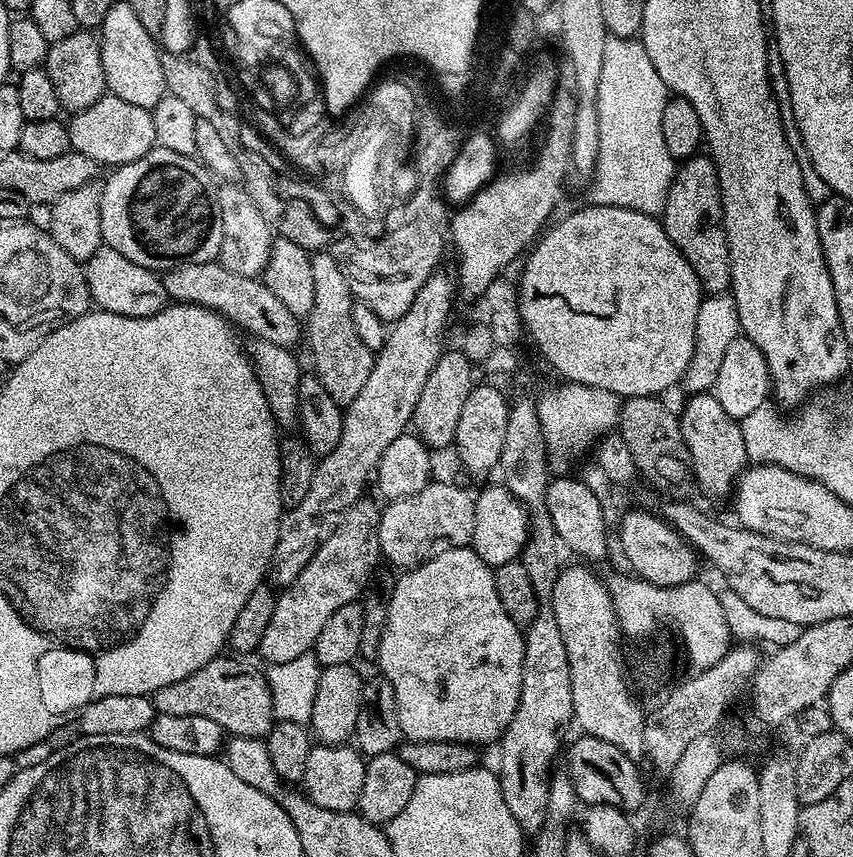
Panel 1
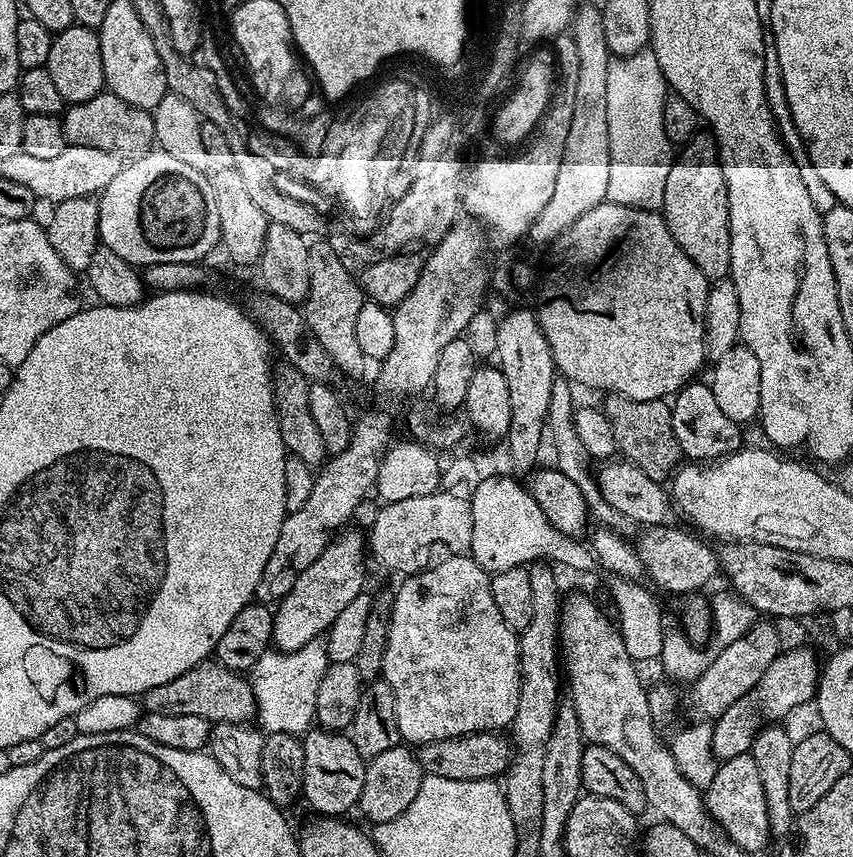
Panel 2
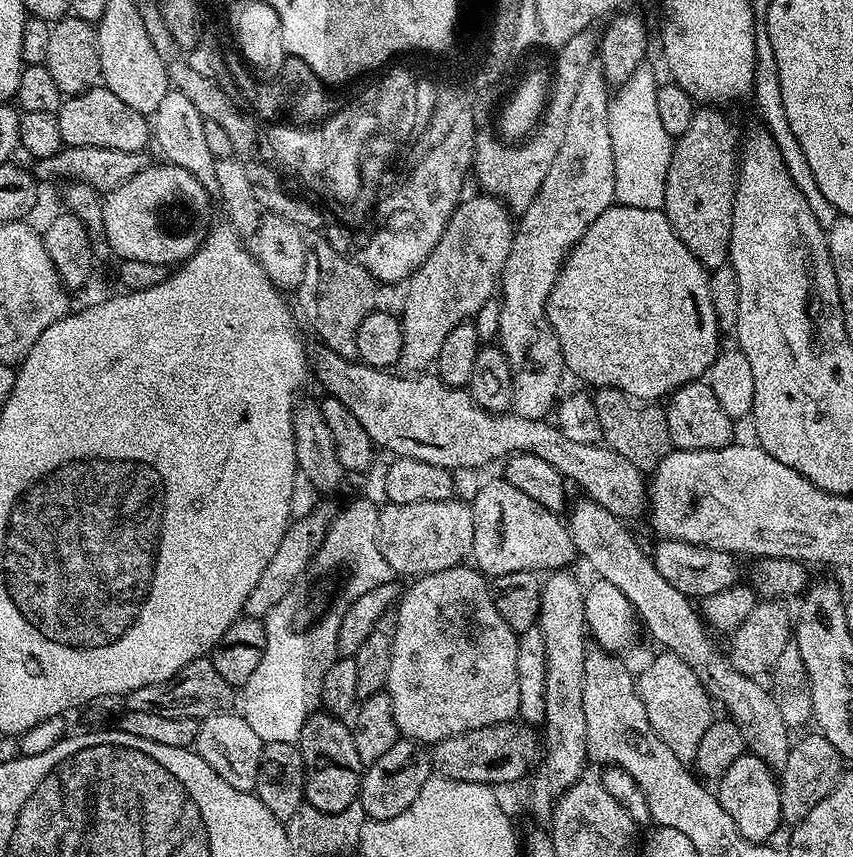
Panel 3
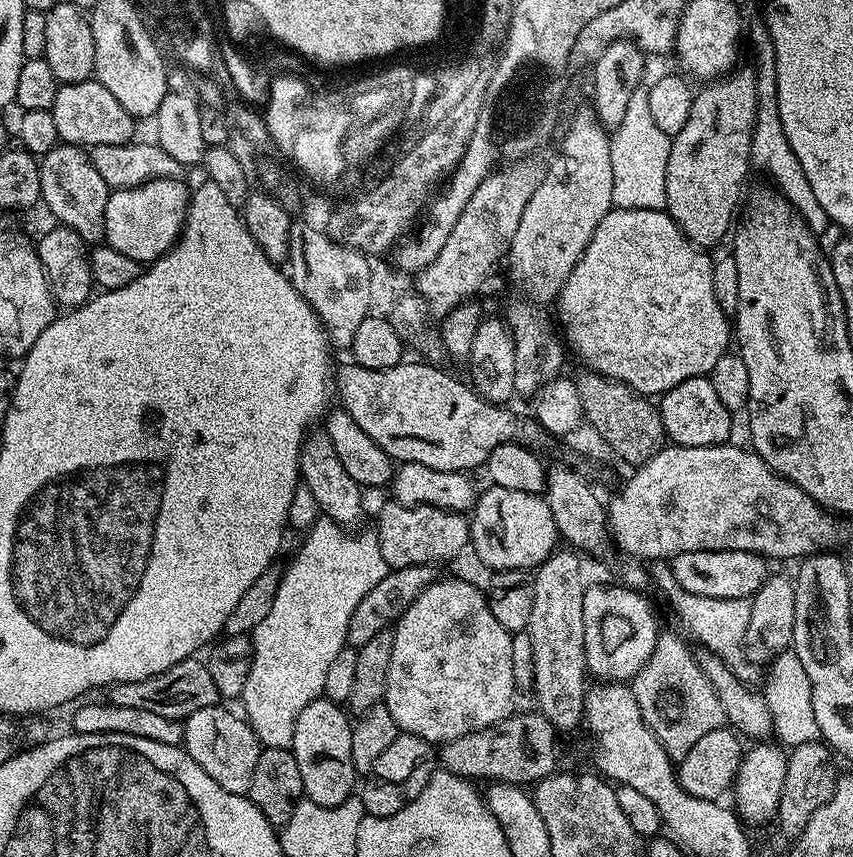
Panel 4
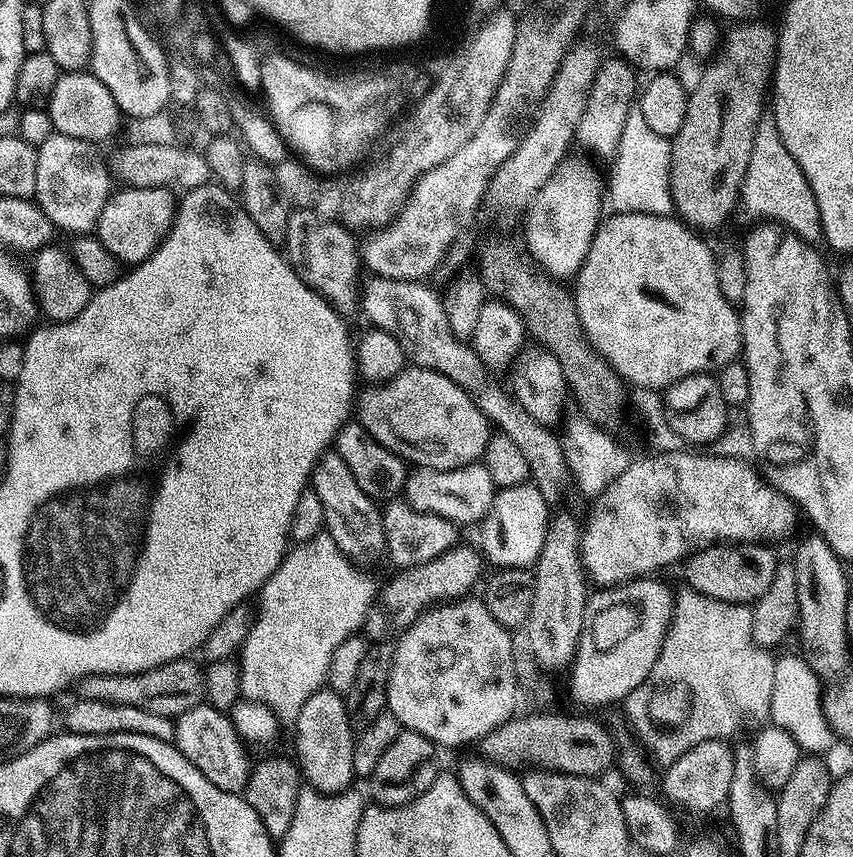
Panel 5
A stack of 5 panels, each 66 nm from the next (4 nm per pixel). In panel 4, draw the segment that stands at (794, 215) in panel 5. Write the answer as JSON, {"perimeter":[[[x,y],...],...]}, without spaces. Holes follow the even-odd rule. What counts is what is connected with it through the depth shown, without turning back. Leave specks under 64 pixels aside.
{"perimeter":[[[764,60],[755,61],[756,69],[756,121],[754,122],[754,134],[752,135],[752,159],[750,161],[753,169],[761,168],[770,179],[771,183],[778,189],[780,195],[785,196],[798,210],[798,214],[810,226],[810,230],[817,234],[823,234],[830,228],[830,221],[826,210],[822,210],[818,198],[814,198],[814,190],[806,179],[802,170],[802,162],[790,150],[790,142],[786,142],[786,130],[782,130],[782,114],[778,114],[778,74],[775,63]]]}

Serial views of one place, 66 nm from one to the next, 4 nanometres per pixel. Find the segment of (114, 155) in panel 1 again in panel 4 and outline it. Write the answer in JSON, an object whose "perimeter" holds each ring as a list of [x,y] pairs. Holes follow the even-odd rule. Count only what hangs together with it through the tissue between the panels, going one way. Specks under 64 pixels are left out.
{"perimeter":[[[95,78],[60,84],[50,111],[54,114],[54,123],[63,143],[75,144],[85,150],[91,150],[94,146],[133,143],[135,136],[132,135],[136,132],[137,121],[126,110],[122,110],[118,98],[114,98],[114,94],[110,94],[110,90],[106,90],[106,86],[102,86]]]}

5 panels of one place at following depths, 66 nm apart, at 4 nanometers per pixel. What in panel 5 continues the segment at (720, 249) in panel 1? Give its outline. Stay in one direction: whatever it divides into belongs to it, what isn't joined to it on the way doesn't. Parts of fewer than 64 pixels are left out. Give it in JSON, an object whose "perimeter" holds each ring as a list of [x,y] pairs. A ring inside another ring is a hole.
{"perimeter":[[[753,18],[747,22],[736,22],[731,25],[732,28],[723,33],[722,39],[714,53],[707,61],[708,69],[700,76],[700,81],[696,85],[691,85],[688,94],[688,105],[686,106],[686,118],[682,118],[682,130],[678,130],[678,134],[671,137],[672,145],[672,166],[670,184],[672,186],[672,204],[674,212],[679,219],[683,220],[689,228],[701,233],[709,234],[715,228],[720,228],[728,220],[728,215],[740,204],[740,187],[744,181],[746,174],[746,166],[750,162],[750,150],[754,147],[754,130],[758,130],[758,122],[766,114],[766,101],[770,96],[770,85],[774,79],[774,69],[776,66],[776,34],[777,29],[772,28],[766,21],[761,18]]]}

